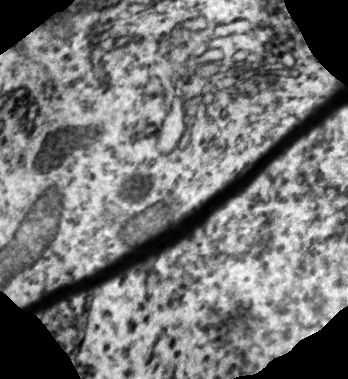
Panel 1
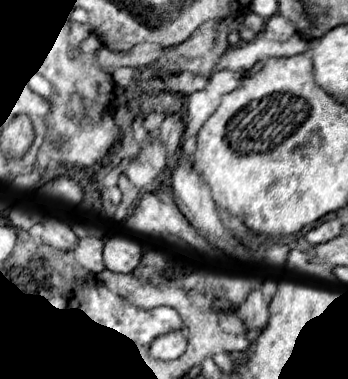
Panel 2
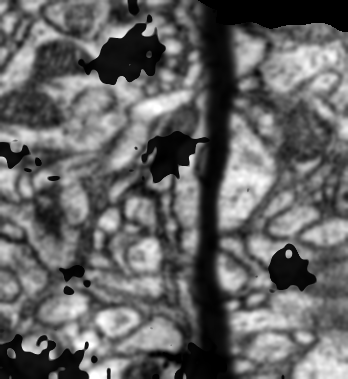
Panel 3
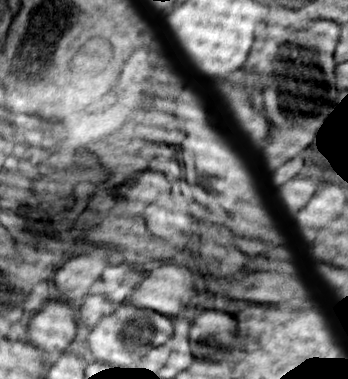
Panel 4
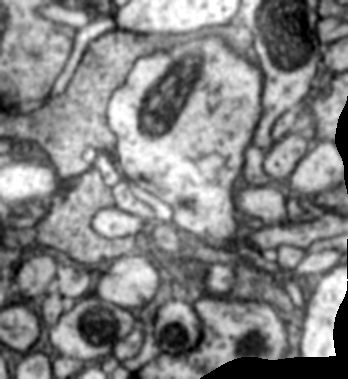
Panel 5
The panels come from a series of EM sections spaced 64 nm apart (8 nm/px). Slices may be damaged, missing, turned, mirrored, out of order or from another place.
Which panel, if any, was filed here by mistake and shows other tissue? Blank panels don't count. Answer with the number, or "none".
1

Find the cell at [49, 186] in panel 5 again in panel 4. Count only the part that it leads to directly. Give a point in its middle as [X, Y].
[53, 187]

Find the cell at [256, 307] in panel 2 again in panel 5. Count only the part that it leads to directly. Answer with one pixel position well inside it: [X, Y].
[290, 257]

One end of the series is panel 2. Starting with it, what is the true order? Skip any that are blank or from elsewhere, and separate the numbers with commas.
2, 3, 4, 5

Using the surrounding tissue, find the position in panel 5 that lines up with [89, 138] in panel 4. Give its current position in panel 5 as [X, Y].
[42, 133]

